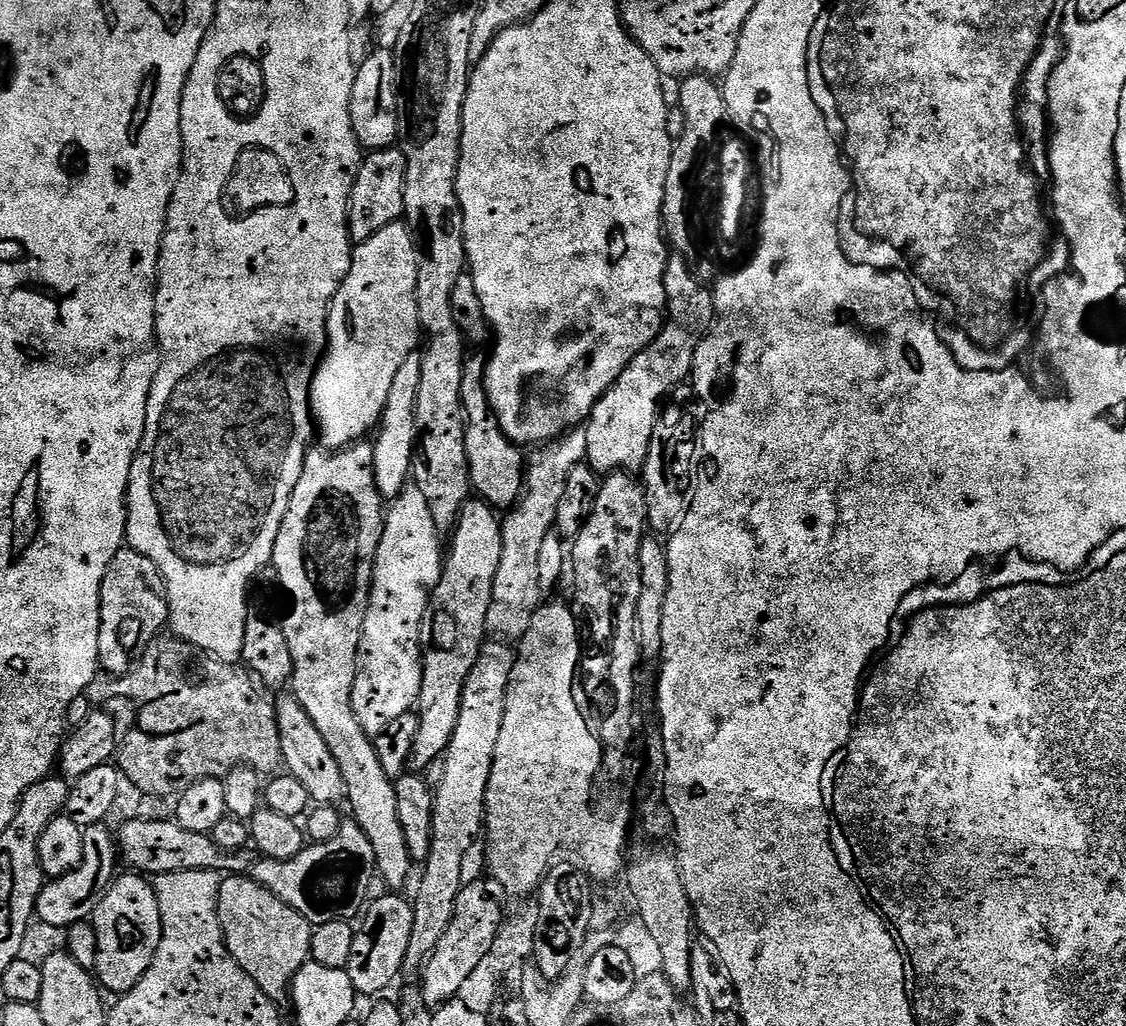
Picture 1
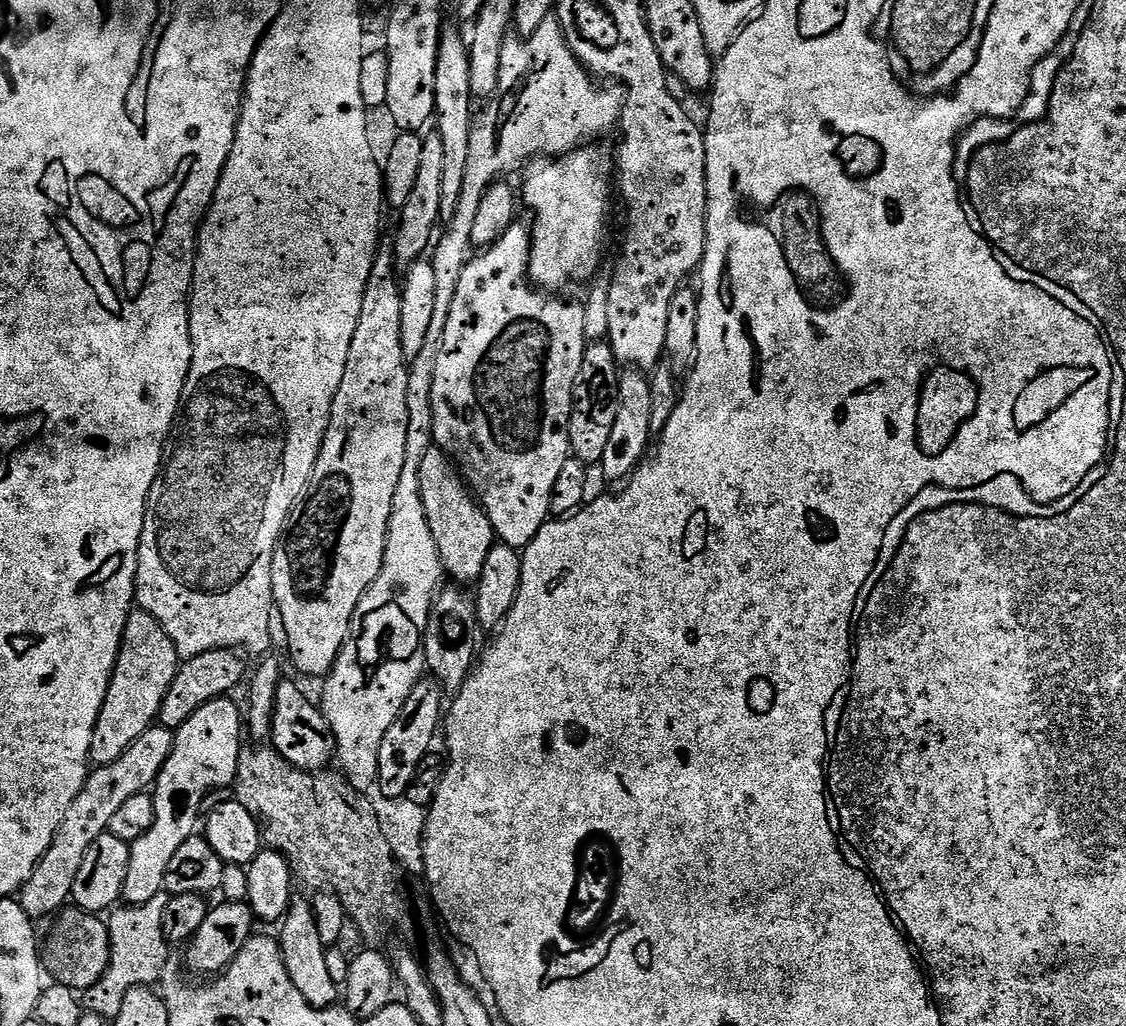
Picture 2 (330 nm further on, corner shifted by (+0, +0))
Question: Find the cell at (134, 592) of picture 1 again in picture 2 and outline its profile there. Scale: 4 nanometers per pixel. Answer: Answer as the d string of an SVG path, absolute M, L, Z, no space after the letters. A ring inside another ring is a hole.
M133 610L124 627L124 637L120 642L120 653L112 671L112 680L108 683L106 698L102 702L102 710L98 714L98 722L94 726L94 734L90 738L89 761L99 766L114 762L122 756L146 729L157 723L160 707L166 698L166 690L170 688L176 677L176 669L181 665L180 655L176 652L176 644L162 630L160 623L149 612Z

